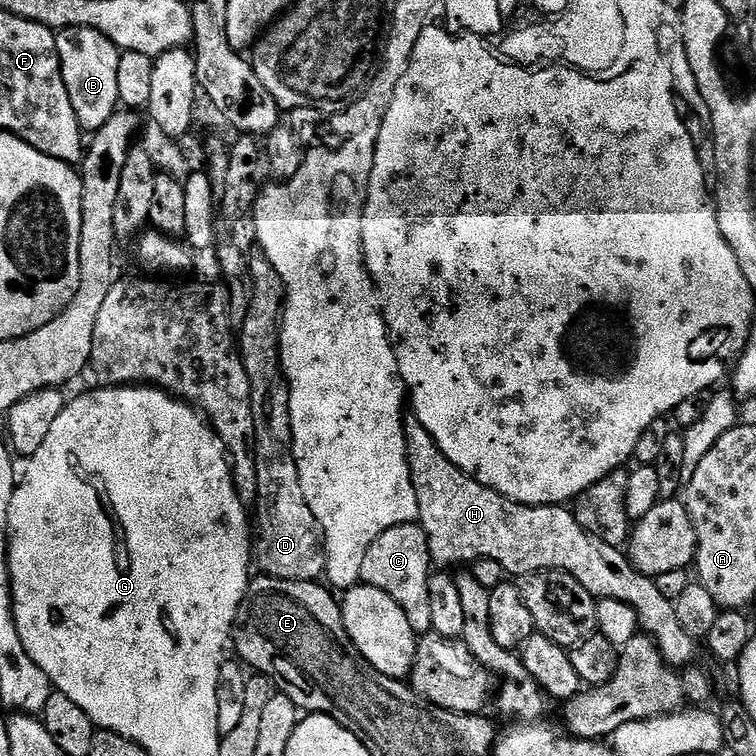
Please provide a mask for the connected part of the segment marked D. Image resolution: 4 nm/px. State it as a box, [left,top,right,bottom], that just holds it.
[238,254,328,582]

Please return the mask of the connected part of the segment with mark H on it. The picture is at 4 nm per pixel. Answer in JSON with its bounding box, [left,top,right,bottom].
[404,415,697,670]

